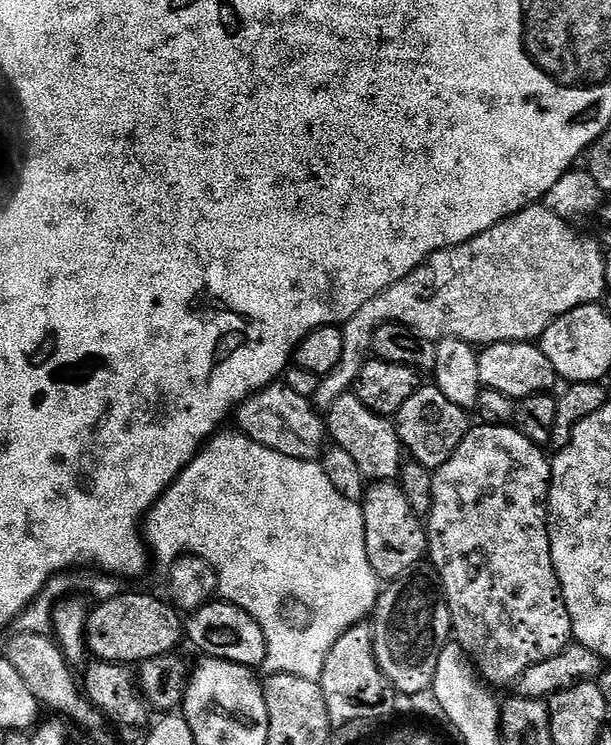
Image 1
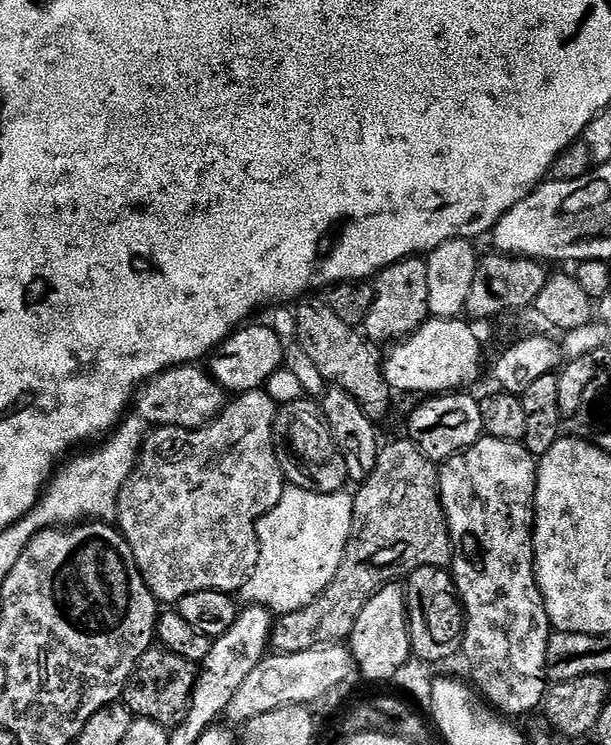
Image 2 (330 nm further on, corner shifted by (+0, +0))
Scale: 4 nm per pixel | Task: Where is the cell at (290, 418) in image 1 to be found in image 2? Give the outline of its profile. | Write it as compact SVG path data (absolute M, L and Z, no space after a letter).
M196 364L180 365L141 385L134 398L134 410L153 427L198 429L215 420L227 401L227 393L211 373Z

